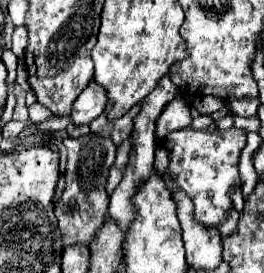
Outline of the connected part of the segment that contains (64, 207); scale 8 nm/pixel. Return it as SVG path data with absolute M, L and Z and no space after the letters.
M92 134L80 136L76 140L66 138L64 146L68 150L66 172L64 172L66 186L62 190L62 196L54 204L54 214L58 218L58 228L64 246L74 246L74 244L88 246L106 218L106 208L108 208L106 180L110 166L114 164L116 158L116 146L110 140L102 140L100 136L92 136Z

